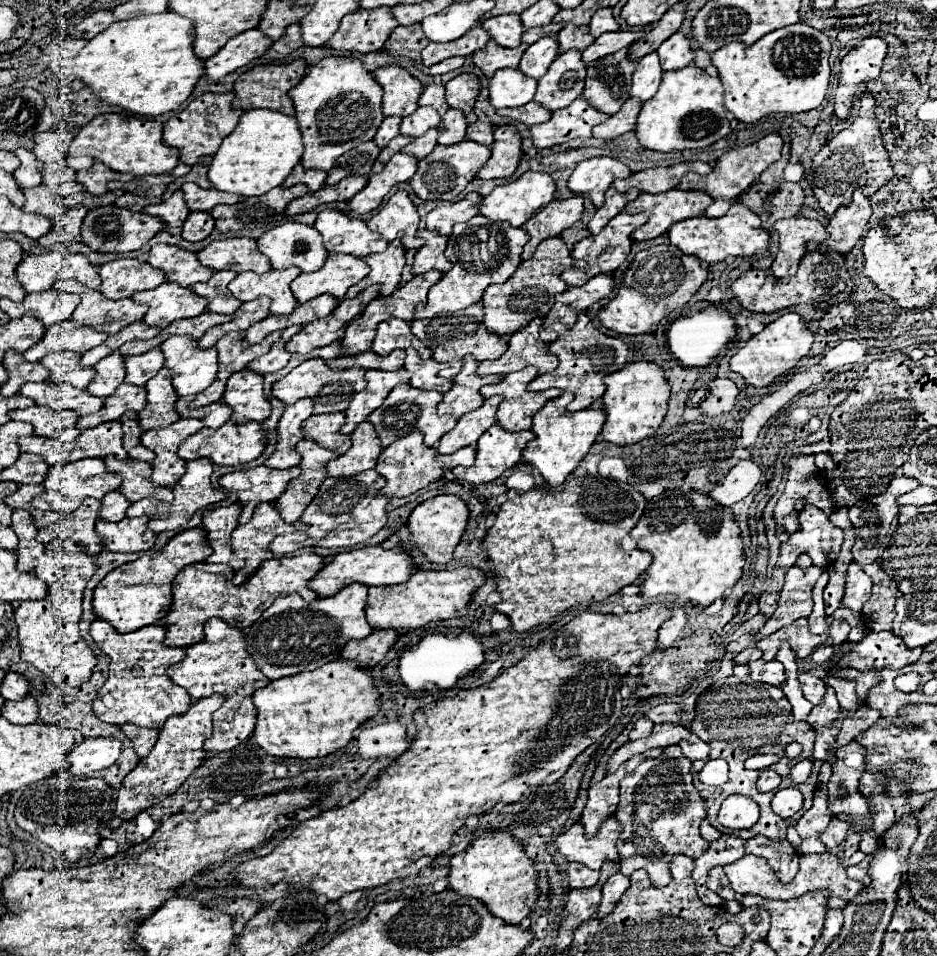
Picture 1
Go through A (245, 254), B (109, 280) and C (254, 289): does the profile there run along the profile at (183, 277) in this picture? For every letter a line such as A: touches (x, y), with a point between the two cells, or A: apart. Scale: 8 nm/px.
A: touches (203, 264)
B: touches (157, 268)
C: apart

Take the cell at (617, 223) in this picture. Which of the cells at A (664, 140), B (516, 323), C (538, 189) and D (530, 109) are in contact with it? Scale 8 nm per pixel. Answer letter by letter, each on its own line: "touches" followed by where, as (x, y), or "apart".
A: apart
B: touches (563, 272)
C: apart
D: apart

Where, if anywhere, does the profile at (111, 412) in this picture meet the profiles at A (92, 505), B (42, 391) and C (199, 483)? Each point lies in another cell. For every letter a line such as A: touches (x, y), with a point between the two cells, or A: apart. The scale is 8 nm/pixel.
A: apart
B: touches (93, 412)
C: apart

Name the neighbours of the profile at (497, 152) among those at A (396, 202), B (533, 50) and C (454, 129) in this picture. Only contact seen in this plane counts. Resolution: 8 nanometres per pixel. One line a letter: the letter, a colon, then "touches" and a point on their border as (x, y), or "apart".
A: apart
B: apart
C: apart

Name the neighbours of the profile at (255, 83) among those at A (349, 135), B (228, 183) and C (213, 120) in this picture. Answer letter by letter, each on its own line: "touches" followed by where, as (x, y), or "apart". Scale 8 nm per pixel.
A: touches (292, 88)
B: touches (270, 110)
C: touches (232, 101)

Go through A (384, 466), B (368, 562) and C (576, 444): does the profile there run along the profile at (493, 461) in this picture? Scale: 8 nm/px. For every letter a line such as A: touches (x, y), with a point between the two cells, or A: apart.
A: touches (467, 466)
B: apart
C: touches (527, 444)

